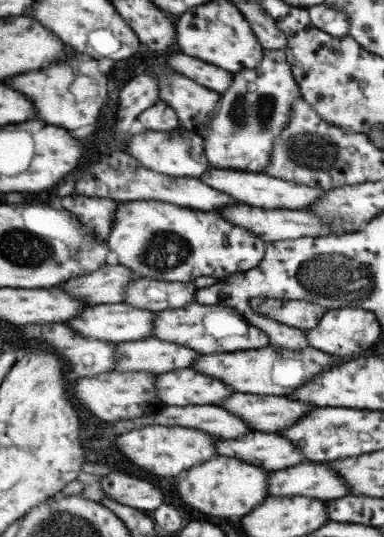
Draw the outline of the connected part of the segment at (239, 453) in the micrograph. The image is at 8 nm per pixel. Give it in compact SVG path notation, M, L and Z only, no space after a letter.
M254 432L238 440L218 440L218 454L244 459L268 472L285 470L306 461L306 456L288 438Z

